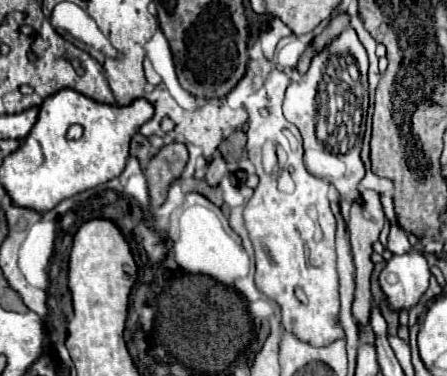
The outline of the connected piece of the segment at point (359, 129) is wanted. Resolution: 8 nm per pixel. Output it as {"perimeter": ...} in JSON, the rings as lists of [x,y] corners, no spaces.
{"perimeter":[[[349,26],[313,56],[307,74],[287,88],[283,102],[285,118],[295,124],[303,136],[303,160],[307,170],[313,176],[331,178],[331,184],[337,188],[341,198],[349,202],[359,200],[357,184],[359,178],[365,176],[359,154],[369,106],[367,70],[367,52],[359,42],[357,32]]]}

